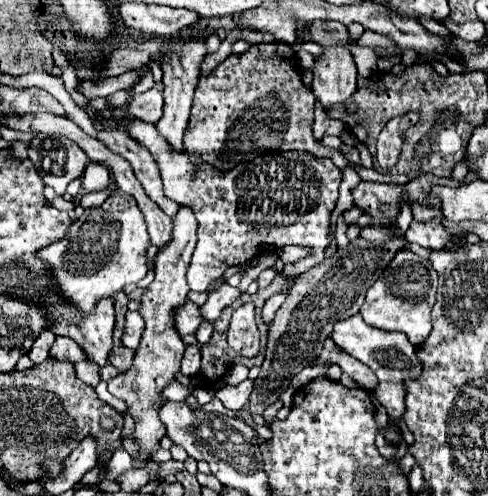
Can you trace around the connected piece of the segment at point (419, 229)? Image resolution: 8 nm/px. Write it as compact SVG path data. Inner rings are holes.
M412 220L410 228L404 234L408 244L420 244L422 248L444 248L448 238L454 238L446 228L440 224L440 220L430 220L430 222L418 222Z

